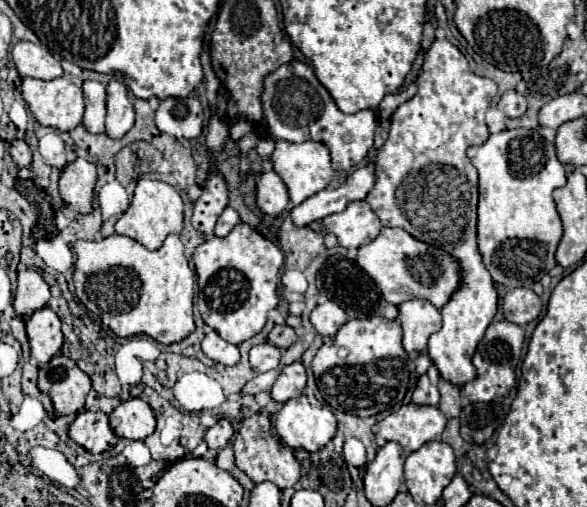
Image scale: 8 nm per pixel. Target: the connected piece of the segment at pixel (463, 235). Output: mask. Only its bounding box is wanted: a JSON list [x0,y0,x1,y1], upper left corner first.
[365,38,497,386]

